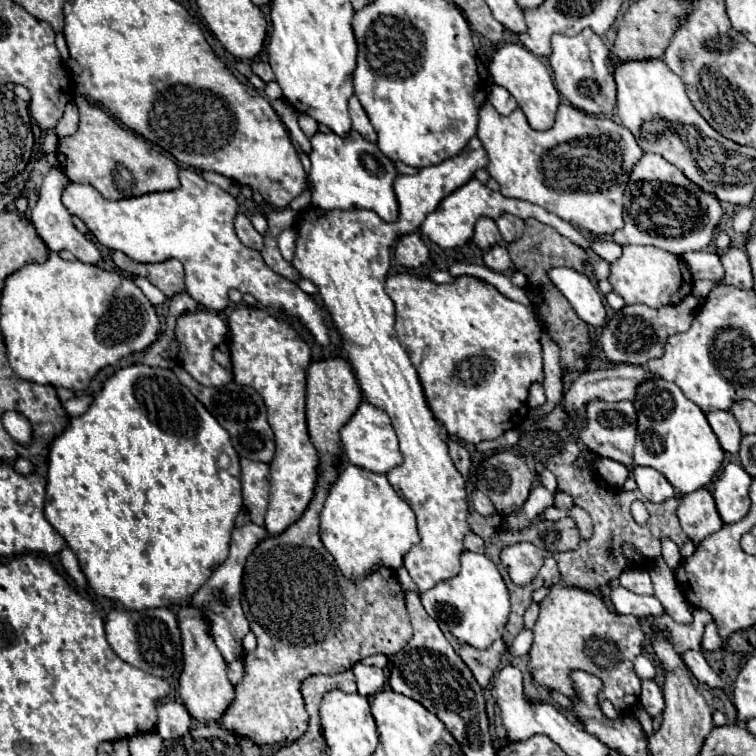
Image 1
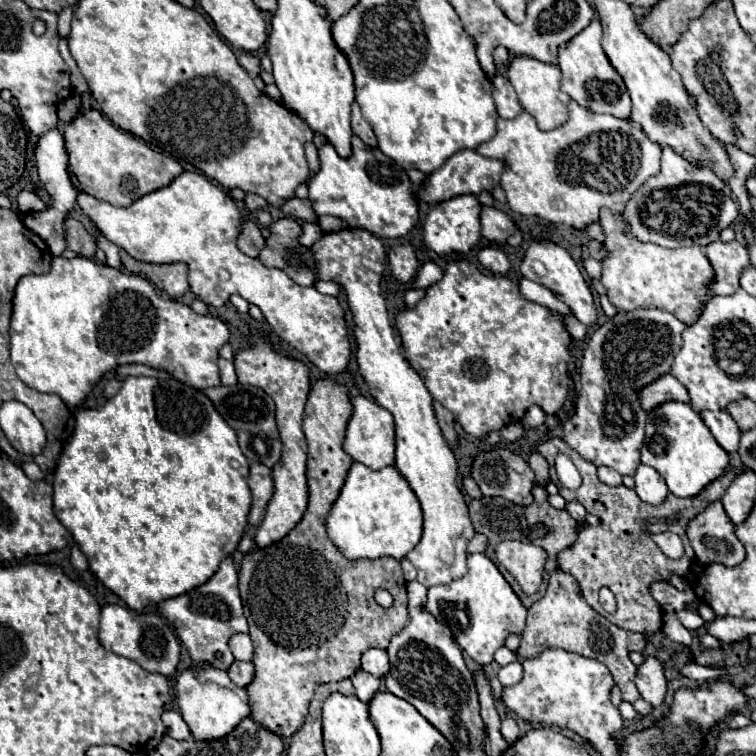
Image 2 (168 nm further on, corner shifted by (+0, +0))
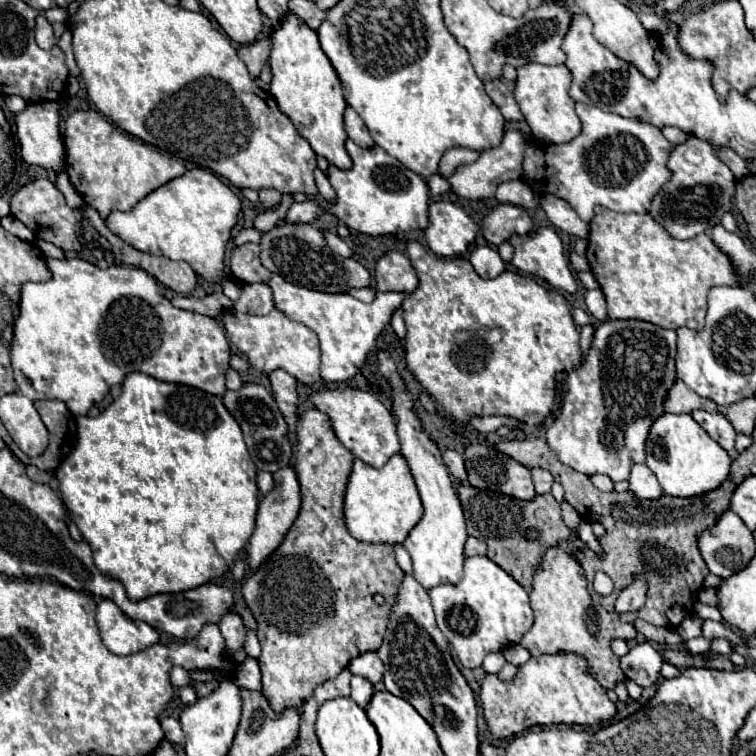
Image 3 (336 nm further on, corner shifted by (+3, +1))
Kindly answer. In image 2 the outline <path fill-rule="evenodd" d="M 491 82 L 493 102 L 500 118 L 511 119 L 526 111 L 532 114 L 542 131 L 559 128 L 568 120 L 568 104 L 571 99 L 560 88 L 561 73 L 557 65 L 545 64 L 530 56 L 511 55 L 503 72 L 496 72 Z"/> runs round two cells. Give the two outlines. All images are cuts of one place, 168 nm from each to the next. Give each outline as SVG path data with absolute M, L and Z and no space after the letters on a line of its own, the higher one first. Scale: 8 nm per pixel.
M511 55L503 72L516 90L523 111L532 114L540 130L554 130L554 128L559 128L565 124L569 117L568 104L571 99L560 88L561 73L557 65L545 64L540 60L530 58L530 56Z
M498 71L491 79L492 98L496 105L496 111L500 118L511 119L520 115L523 111L516 90L504 75L504 72Z

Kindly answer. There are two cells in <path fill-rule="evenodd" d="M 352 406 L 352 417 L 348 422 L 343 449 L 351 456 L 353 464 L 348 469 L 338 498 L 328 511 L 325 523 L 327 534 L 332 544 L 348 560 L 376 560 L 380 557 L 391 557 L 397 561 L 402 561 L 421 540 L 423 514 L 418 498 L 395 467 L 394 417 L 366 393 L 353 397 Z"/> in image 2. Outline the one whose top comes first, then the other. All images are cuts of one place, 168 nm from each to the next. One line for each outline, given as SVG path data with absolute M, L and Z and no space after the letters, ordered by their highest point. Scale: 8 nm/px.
M366 393L353 397L352 406L352 417L343 441L344 452L351 456L353 462L360 462L371 470L395 465L395 423L392 414Z
M353 462L338 498L328 511L325 527L332 544L348 560L391 557L402 561L421 540L423 514L418 498L395 465L371 470Z

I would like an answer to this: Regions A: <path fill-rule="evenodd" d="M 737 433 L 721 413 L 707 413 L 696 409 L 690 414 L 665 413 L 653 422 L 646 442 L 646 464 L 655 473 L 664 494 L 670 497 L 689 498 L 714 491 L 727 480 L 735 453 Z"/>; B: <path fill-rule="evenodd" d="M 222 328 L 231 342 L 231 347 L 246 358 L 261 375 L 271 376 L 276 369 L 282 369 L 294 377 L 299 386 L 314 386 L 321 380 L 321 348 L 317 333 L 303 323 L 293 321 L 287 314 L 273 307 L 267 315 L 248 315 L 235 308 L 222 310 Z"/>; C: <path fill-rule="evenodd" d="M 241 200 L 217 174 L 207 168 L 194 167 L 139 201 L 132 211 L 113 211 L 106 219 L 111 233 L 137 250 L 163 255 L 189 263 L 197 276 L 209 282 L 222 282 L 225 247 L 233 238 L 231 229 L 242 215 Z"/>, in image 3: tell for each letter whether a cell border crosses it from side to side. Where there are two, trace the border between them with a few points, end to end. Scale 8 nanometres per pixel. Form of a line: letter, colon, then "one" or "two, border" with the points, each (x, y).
A: two, border (690, 413), (690, 416), (712, 438), (731, 453)
B: one
C: one

